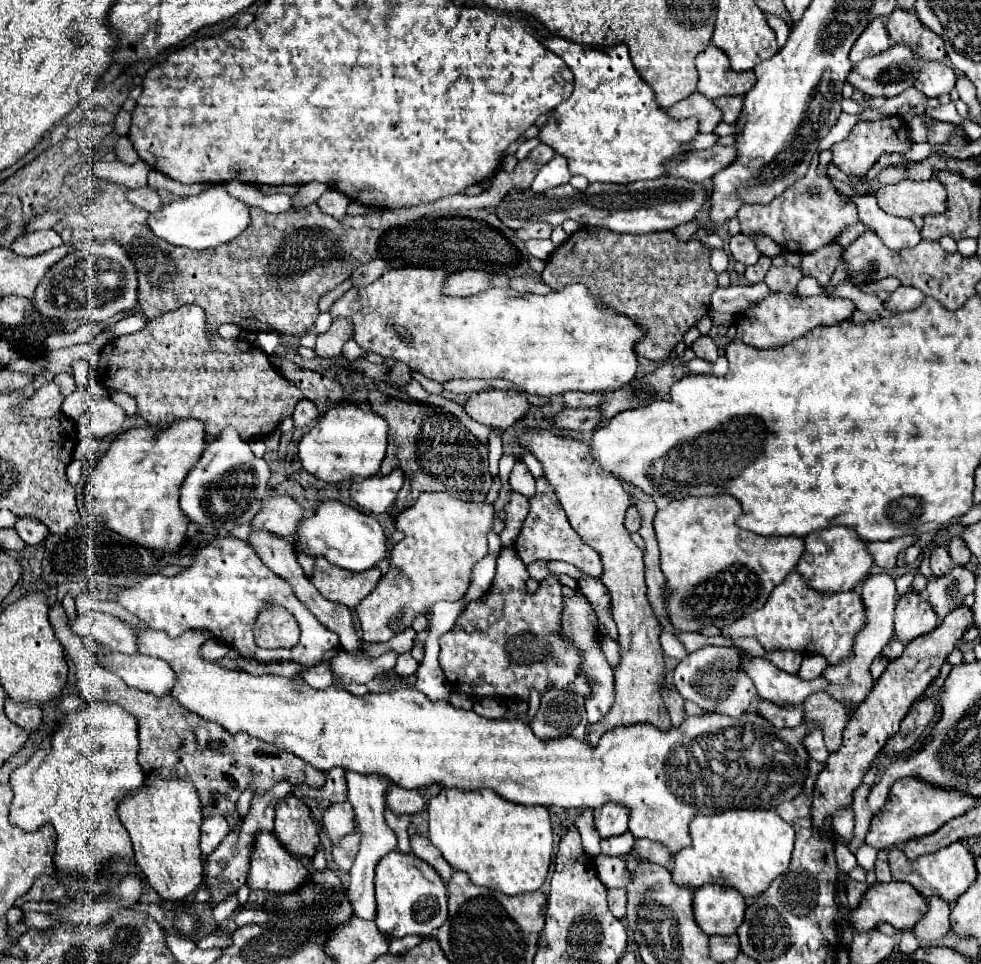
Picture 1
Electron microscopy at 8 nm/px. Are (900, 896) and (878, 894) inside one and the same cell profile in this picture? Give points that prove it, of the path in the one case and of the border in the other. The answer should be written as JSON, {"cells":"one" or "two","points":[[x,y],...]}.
{"cells":"one","points":[[889,899]]}

